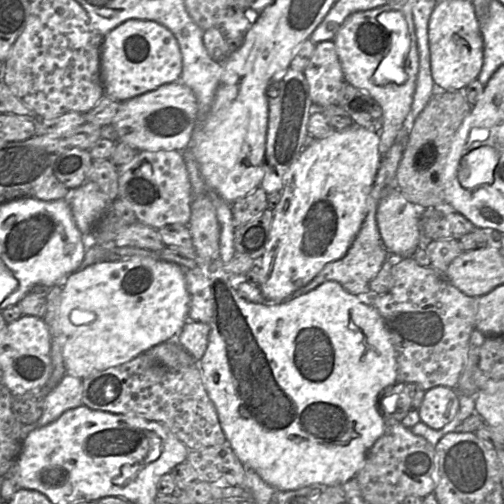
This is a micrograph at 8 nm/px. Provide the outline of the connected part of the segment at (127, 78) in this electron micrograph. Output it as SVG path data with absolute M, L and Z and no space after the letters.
M128 20L104 36L101 45L101 74L105 96L118 102L153 91L165 84L180 82L182 53L174 34L163 25L149 20Z

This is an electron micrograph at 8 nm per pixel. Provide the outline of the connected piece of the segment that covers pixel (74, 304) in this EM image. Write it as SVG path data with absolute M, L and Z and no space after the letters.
M134 257L127 261L100 261L83 270L75 271L70 274L65 279L64 286L62 287L61 303L56 321L56 338L61 346L66 373L84 379L92 373L124 364L143 354L155 345L175 339L188 321L190 309L190 295L186 285L185 270L190 269L183 269L174 262L154 260L145 257Z

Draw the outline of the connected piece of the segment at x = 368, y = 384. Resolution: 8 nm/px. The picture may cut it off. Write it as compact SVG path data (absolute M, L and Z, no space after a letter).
M228 272L228 279L221 279L221 282L214 283L214 308L213 316L210 322L210 333L208 339L207 349L203 357L198 361L199 370L201 373L201 381L207 392L208 397L212 401L217 411L218 419L221 428L226 437L227 444L232 448L239 460L244 465L244 471L246 468L254 470L266 483L279 489L281 491L297 490L306 486L312 486L314 484L321 485L342 485L355 478L359 470L362 468L366 456L375 442L384 434L387 421L385 421L380 411L379 400L382 392L390 385L394 384L397 380L397 362L395 357L395 350L391 342L390 334L385 326L384 320L379 312L370 304L366 304L362 297L358 297L346 291L338 282L328 281L317 287L316 289L301 295L299 297L290 297L289 299L279 304L257 304L246 300L239 295L236 289L236 281L239 277L233 276Z

